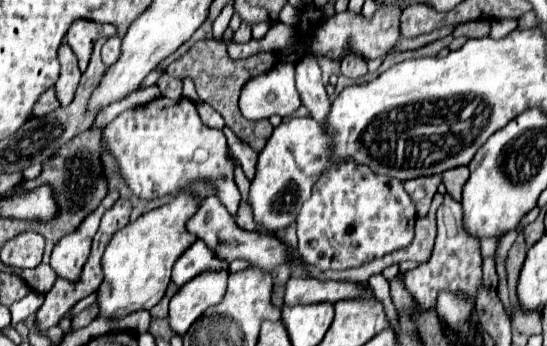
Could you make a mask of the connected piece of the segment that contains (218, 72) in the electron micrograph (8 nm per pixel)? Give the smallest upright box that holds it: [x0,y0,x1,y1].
[168,40,280,152]

